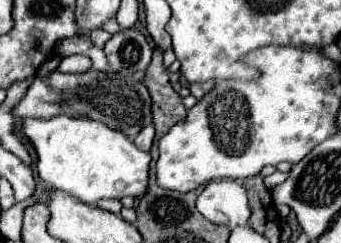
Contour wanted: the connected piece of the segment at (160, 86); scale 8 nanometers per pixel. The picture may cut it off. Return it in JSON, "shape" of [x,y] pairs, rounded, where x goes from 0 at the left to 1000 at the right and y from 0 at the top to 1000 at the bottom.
{"shape":[[[463,189],[452,198],[452,230],[440,272],[428,280],[422,346],[446,395],[446,477],[457,519],[457,568],[446,601],[446,667],[457,667],[457,601],[463,576],[528,494],[545,486],[545,444],[534,428],[534,403],[504,370],[493,329],[493,288],[475,255],[475,206]]]}

